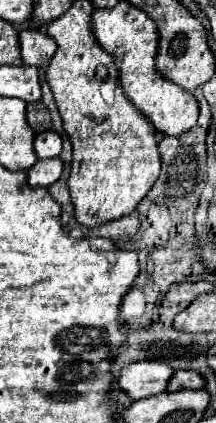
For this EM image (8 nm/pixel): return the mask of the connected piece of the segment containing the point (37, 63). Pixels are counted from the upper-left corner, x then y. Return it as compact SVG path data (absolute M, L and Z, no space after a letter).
M25 28L19 32L19 42L21 42L21 58L23 64L35 66L35 68L47 68L49 60L53 58L57 44L51 40L45 32L35 30L35 28Z

